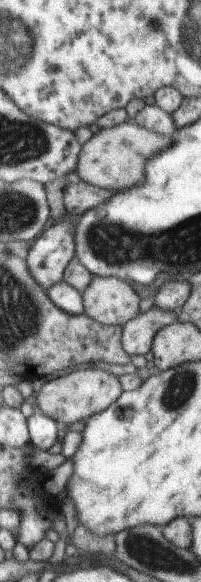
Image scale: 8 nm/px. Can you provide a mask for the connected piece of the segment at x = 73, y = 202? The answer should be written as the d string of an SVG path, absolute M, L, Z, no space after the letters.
M89 183L70 184L64 190L64 207L69 214L82 215L88 210L106 203L114 194L112 190L102 189Z

